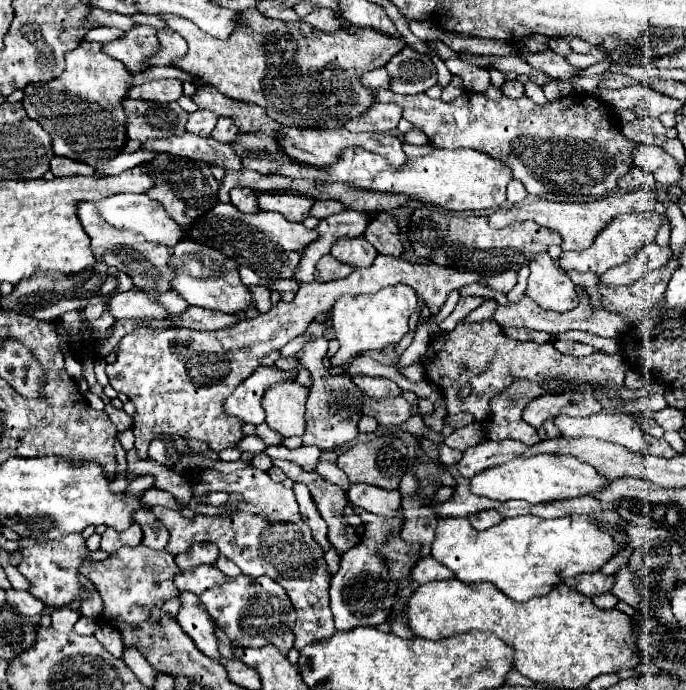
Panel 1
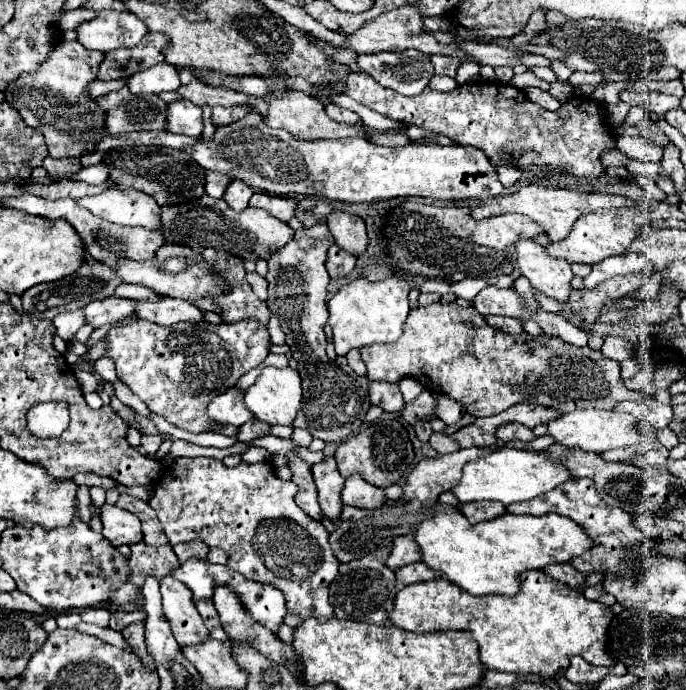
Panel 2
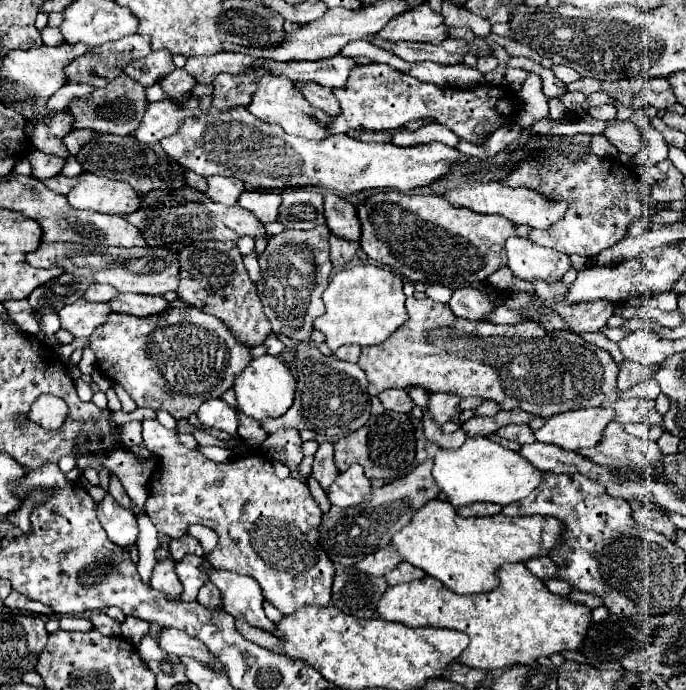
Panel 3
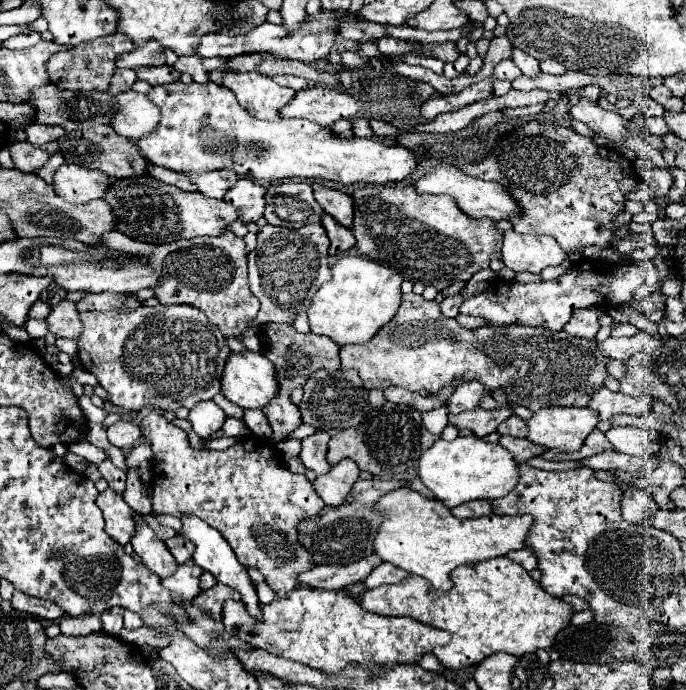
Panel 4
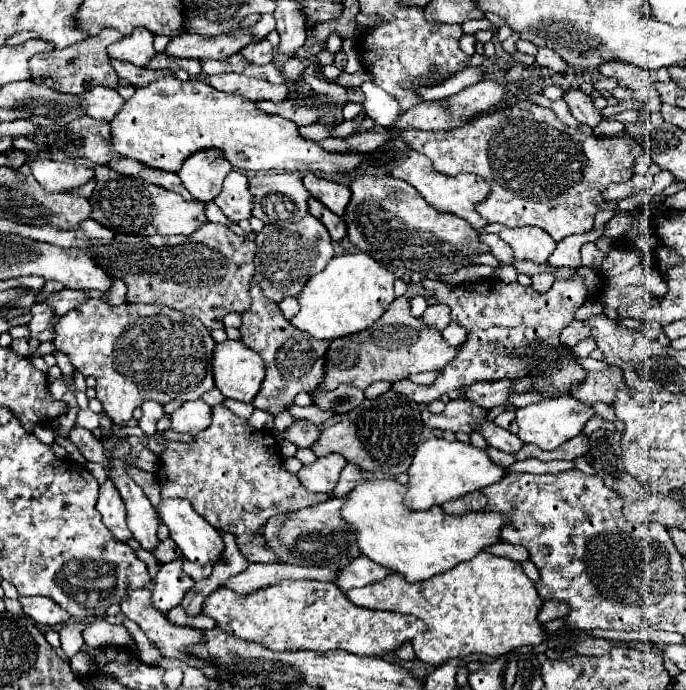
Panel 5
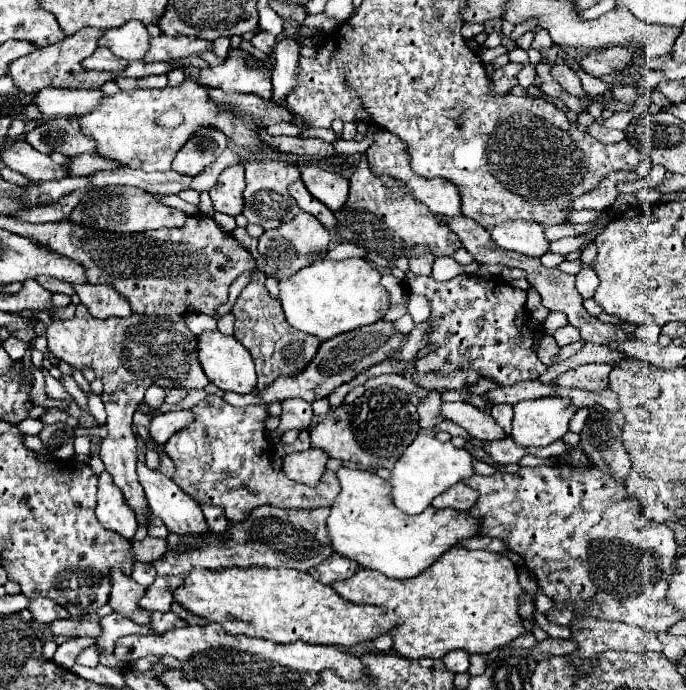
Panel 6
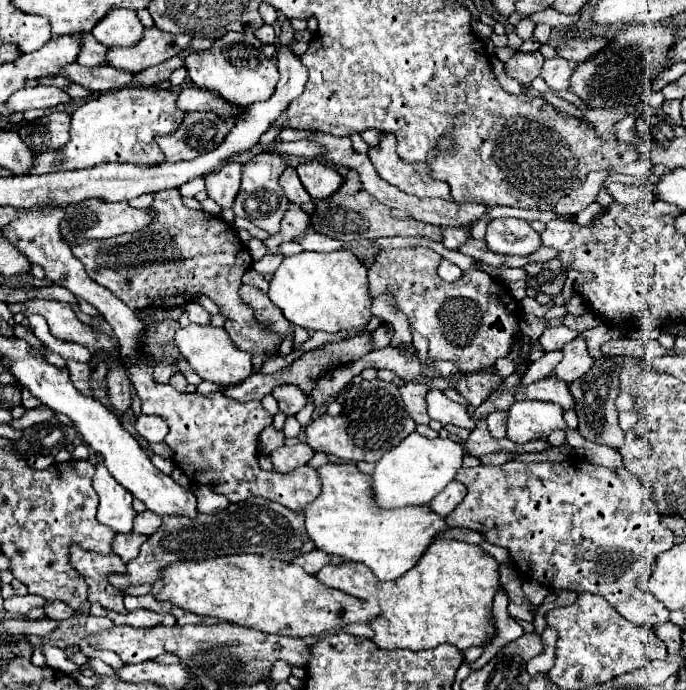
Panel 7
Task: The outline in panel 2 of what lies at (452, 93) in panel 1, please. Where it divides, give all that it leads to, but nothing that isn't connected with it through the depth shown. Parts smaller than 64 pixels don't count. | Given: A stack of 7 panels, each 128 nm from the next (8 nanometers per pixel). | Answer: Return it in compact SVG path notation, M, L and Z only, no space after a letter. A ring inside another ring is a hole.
M432 54L430 56L432 66L436 74L446 74L446 76L456 76L456 70L460 66L460 60L454 56L444 56L444 54Z

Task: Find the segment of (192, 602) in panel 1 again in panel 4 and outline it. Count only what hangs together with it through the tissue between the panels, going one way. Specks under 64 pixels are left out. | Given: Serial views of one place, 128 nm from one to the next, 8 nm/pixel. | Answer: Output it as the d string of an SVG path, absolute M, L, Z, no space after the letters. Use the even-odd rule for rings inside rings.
M134 514L134 536L130 544L134 546L134 552L142 558L142 562L160 578L170 576L176 570L176 560L170 556L166 544L158 540L156 532L150 528L142 514Z

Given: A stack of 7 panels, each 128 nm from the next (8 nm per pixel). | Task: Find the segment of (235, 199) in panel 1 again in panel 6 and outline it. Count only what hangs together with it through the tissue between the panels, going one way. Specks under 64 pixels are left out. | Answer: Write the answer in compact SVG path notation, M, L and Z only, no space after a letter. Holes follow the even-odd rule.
M196 128L194 136L176 152L172 170L180 174L198 174L210 162L214 162L222 150L228 146L228 138L218 128Z

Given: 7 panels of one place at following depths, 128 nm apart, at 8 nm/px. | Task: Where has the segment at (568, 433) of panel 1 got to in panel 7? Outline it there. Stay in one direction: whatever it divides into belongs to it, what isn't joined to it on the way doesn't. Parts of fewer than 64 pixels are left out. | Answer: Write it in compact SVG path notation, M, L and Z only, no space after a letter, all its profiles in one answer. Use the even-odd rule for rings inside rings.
M516 402L510 410L508 410L508 438L512 442L524 444L528 440L536 440L536 438L546 438L552 430L556 428L566 428L566 422L562 418L564 410L558 404L548 404L548 402Z

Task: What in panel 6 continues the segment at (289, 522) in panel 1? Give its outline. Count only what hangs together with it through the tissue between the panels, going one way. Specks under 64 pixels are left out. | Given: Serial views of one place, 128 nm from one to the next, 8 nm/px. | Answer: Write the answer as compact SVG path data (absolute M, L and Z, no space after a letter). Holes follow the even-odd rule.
M208 394L206 400L198 402L191 410L195 415L194 422L164 444L166 454L176 464L174 482L196 502L224 506L228 520L244 520L252 508L262 504L278 508L330 506L340 492L340 484L332 470L326 470L316 486L300 484L286 478L284 472L272 470L272 446L266 440L268 412L264 406L234 408L220 396Z

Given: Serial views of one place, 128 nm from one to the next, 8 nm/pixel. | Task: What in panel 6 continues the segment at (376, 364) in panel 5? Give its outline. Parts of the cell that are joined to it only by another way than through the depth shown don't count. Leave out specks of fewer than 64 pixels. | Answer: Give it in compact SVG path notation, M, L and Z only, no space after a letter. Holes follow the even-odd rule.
M378 320L374 324L368 324L368 326L356 328L352 332L344 332L344 334L340 334L336 338L324 340L320 344L316 356L312 358L312 362L308 364L308 368L304 368L304 372L298 372L296 376L280 376L280 380L274 380L268 388L264 388L264 392L256 390L254 394L266 404L274 402L274 400L292 398L292 396L304 398L308 402L312 402L316 398L324 398L330 392L334 392L334 388L338 388L340 384L352 380L364 368L382 362L390 352L400 348L402 342L404 342L404 336L394 330L392 322Z

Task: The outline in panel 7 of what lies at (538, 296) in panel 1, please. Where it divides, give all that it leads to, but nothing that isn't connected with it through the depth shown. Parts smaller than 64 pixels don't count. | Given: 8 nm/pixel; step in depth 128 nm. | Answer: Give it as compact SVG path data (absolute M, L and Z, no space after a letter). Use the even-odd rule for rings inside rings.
M496 218L486 228L488 248L496 254L528 256L540 248L540 234L518 218Z

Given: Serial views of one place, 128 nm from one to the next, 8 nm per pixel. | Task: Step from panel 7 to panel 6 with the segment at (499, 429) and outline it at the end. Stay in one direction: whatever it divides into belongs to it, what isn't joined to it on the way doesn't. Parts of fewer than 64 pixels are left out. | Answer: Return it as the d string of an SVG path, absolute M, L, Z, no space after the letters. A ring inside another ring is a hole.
M494 404L492 406L492 418L496 420L496 424L500 424L500 428L504 430L506 436L510 436L512 430L512 406L508 404Z

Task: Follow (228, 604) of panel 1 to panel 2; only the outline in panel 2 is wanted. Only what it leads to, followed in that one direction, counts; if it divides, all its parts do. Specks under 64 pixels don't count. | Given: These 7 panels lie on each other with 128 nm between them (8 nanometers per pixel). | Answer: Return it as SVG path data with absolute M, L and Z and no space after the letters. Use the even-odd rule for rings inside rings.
M190 558L182 566L178 566L172 572L172 576L178 578L180 582L184 582L192 590L194 600L212 598L212 588L216 584L216 580L212 574L212 564L208 560ZM222 566L222 582L234 582L234 592L242 598L244 606L248 608L250 616L264 624L274 634L278 632L280 622L286 616L284 596L278 588L270 584L256 584L252 580L246 580L238 572L232 572L228 566Z

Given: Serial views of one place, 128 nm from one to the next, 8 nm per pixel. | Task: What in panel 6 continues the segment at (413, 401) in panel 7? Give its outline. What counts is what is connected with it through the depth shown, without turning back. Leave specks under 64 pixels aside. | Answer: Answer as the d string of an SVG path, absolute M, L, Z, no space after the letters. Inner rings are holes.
M430 392L426 398L420 398L416 410L420 416L420 428L424 430L432 430L432 426L436 426L438 422L442 422L442 414L440 414L440 392Z

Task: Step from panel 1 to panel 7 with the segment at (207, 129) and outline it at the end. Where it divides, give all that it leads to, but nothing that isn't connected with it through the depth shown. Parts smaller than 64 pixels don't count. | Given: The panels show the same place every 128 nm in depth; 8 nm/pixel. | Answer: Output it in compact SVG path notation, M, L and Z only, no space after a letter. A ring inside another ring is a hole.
M36 86L36 88L24 88L20 92L14 92L6 100L6 108L10 114L18 110L30 110L30 108L52 108L70 102L70 96L62 92L56 86Z

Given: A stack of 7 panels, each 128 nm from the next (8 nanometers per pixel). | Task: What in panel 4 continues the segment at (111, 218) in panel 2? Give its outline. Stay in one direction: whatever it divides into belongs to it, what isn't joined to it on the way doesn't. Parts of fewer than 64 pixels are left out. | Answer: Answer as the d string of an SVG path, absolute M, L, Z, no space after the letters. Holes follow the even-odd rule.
M62 164L54 172L52 186L66 202L84 204L94 198L104 198L108 176L104 176L100 170L90 170L78 164Z

